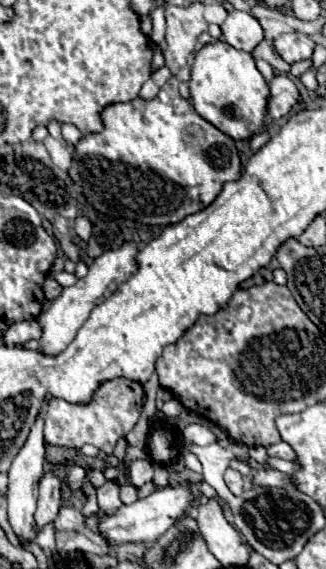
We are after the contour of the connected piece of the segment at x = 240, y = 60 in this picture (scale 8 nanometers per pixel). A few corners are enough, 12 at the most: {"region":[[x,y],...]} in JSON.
{"region":[[221,40],[193,56],[195,112],[233,140],[263,130],[269,86]]}

